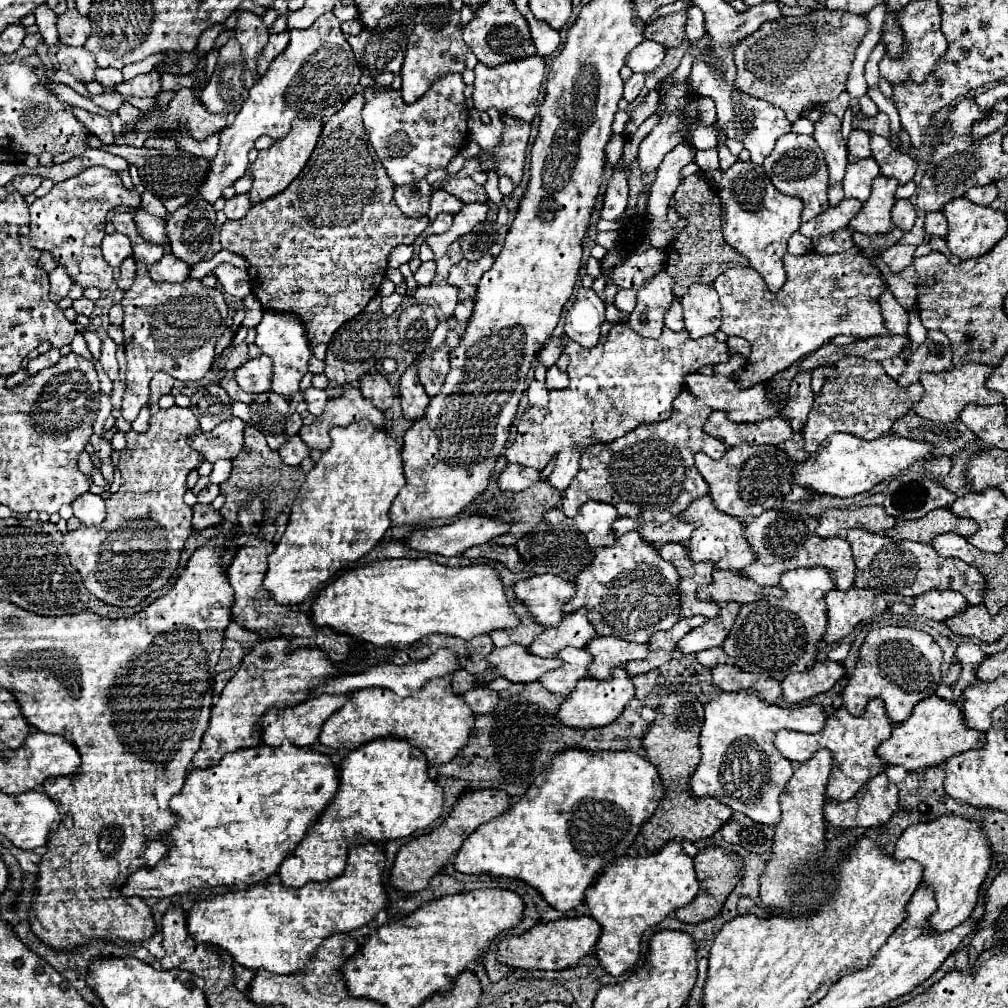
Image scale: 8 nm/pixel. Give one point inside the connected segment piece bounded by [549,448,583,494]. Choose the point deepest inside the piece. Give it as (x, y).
(567, 463)

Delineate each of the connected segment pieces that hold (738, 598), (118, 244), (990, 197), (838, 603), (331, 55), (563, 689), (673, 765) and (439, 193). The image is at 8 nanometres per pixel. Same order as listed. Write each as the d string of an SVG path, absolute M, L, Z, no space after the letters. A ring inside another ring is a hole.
M715 570L713 572L713 584L703 586L697 590L697 598L711 600L711 602L757 602L767 596L783 596L783 588L779 586L759 586L753 580L747 580L739 576L739 572L727 572L727 570Z
M119 232L107 234L107 236L103 238L103 256L105 256L105 260L107 260L111 266L115 266L115 268L121 266L121 262L131 256L131 244L129 244L129 242L131 242L131 240L129 240L127 236L119 234Z
M989 184L989 186L975 186L965 194L967 200L981 204L981 206L989 206L995 198L997 198L997 186Z
M849 588L847 592L831 590L825 594L827 604L827 630L823 640L827 644L851 634L851 630L867 618L873 618L887 610L887 600L883 594L871 588Z
M327 12L319 16L311 28L291 30L291 42L285 52L273 60L267 74L249 90L235 122L219 132L219 152L211 160L207 178L197 192L201 200L213 204L223 188L233 186L245 174L249 166L247 154L259 136L267 134L279 140L291 130L291 120L295 118L317 118L327 122L355 94L361 72L339 24L335 14Z
M561 650L557 658L563 662L563 666L543 674L539 682L545 686L545 690L567 698L573 692L577 680L587 676L587 668L593 658L587 654L587 650Z
M677 692L677 694L669 694L669 696L663 696L661 702L659 702L659 708L657 708L657 716L653 720L653 724L649 726L649 730L643 734L641 738L641 744L647 752L647 760L657 768L659 776L661 776L661 782L665 786L665 796L661 798L659 806L657 806L657 812L641 826L643 830L643 838L645 838L645 846L651 850L651 852L659 852L669 840L689 840L689 842L695 842L695 840L701 840L701 838L707 838L711 836L713 832L717 832L725 822L727 818L731 818L731 808L727 808L725 804L721 804L719 800L715 798L697 798L695 794L691 794L691 790L687 788L687 776L691 780L691 774L699 762L699 730L701 730L701 724L703 724L703 704L697 700L695 694L689 694L689 692Z
M435 190L433 196L431 196L431 206L429 206L427 216L429 216L429 220L433 222L435 216L441 214L441 212L457 214L461 208L463 208L463 202L459 202L457 198L453 198L451 194L447 194L447 192L443 192L443 190Z

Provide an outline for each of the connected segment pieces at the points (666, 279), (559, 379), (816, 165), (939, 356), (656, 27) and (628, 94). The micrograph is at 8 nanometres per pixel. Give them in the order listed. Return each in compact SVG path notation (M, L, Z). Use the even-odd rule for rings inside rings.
M659 272L637 292L637 306L629 314L628 322L633 322L633 330L643 338L659 338L665 312L673 300L673 278L667 272Z
M555 364L551 368L547 368L547 388L549 390L557 390L557 388L565 388L569 384L569 376L567 372L561 372Z
M793 132L785 134L775 144L775 150L765 158L763 168L779 192L797 196L803 200L803 204L805 204L803 222L819 216L829 206L829 202L827 202L827 188L829 188L827 162L823 158L823 152L819 150L817 142L811 136L793 134Z
M929 330L927 332L927 340L923 344L915 346L911 350L911 354L905 358L905 362L907 362L907 366L905 366L903 374L897 378L897 382L901 386L909 386L911 382L919 382L919 374L923 370L927 370L927 372L943 372L943 370L949 370L951 368L951 346L949 346L949 338L943 332L939 332L939 330Z
M685 12L661 16L647 24L645 38L659 42L665 48L677 48L685 40Z
M633 74L627 82L625 82L625 94L623 98L627 102L633 102L637 98L637 94L641 92L641 88L645 86L645 74Z

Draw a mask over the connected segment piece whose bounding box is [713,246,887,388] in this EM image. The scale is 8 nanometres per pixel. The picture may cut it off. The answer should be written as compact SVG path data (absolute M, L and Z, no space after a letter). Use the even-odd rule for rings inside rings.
M857 246L841 252L841 254L819 254L807 252L803 256L783 256L787 282L779 292L771 292L765 280L753 268L731 268L723 272L715 282L715 290L721 298L721 332L727 336L741 336L751 344L751 356L745 362L745 370L735 372L735 382L739 388L755 386L757 382L769 382L775 374L787 370L791 364L799 362L803 356L815 352L819 346L829 342L839 334L853 334L859 338L869 336L885 336L887 328L881 318L879 296L887 288L881 272L873 266L871 258L867 258Z

